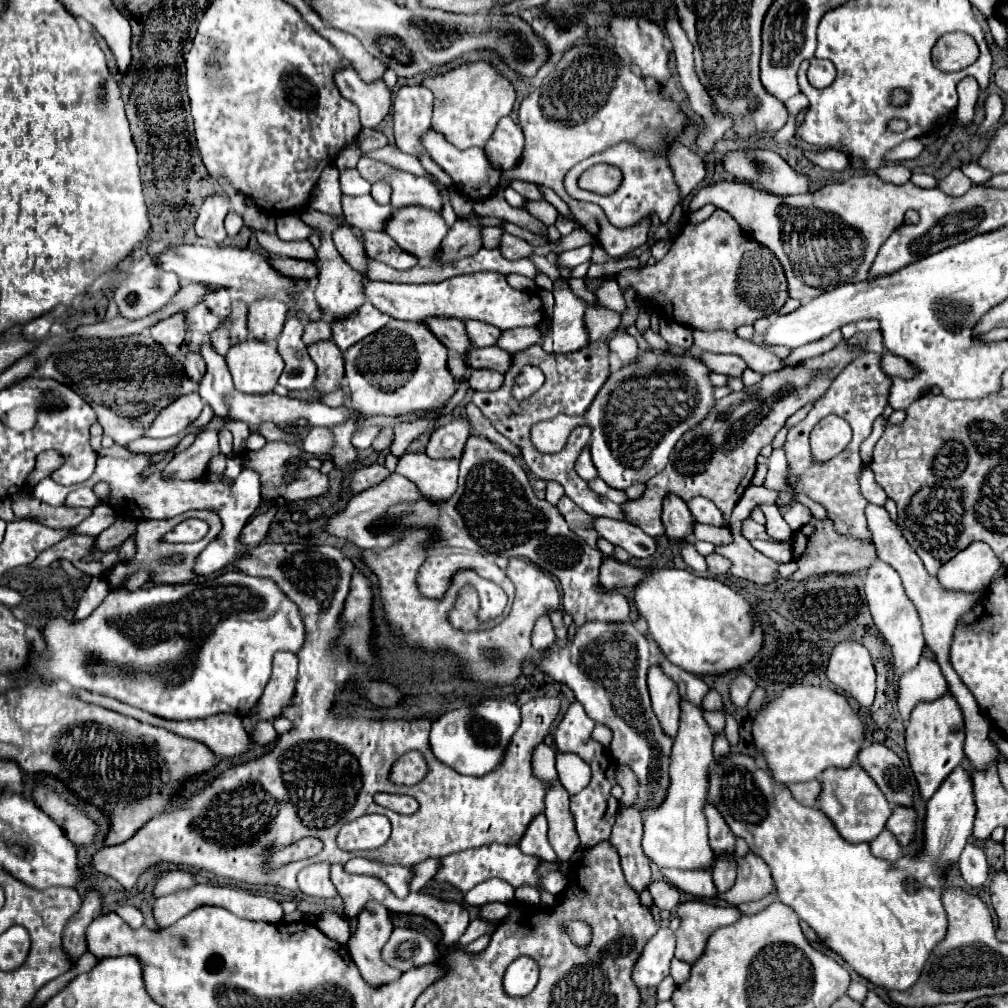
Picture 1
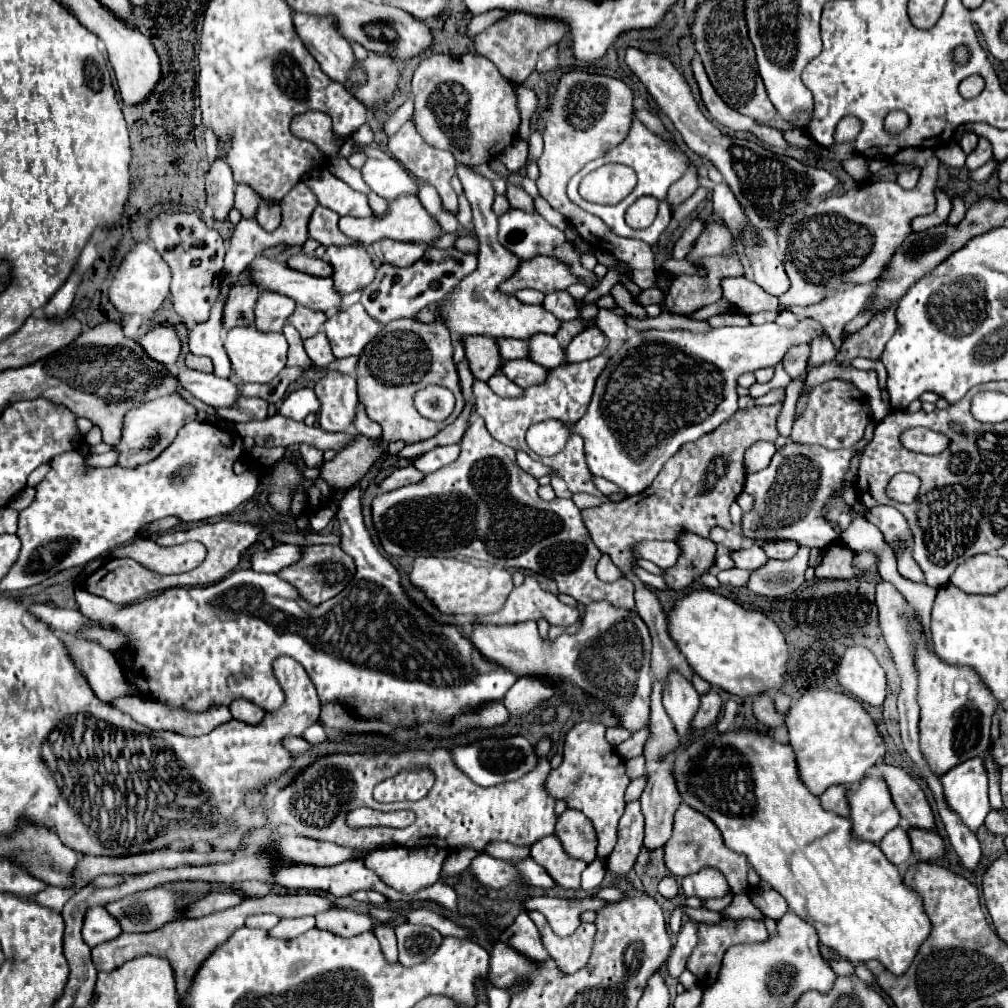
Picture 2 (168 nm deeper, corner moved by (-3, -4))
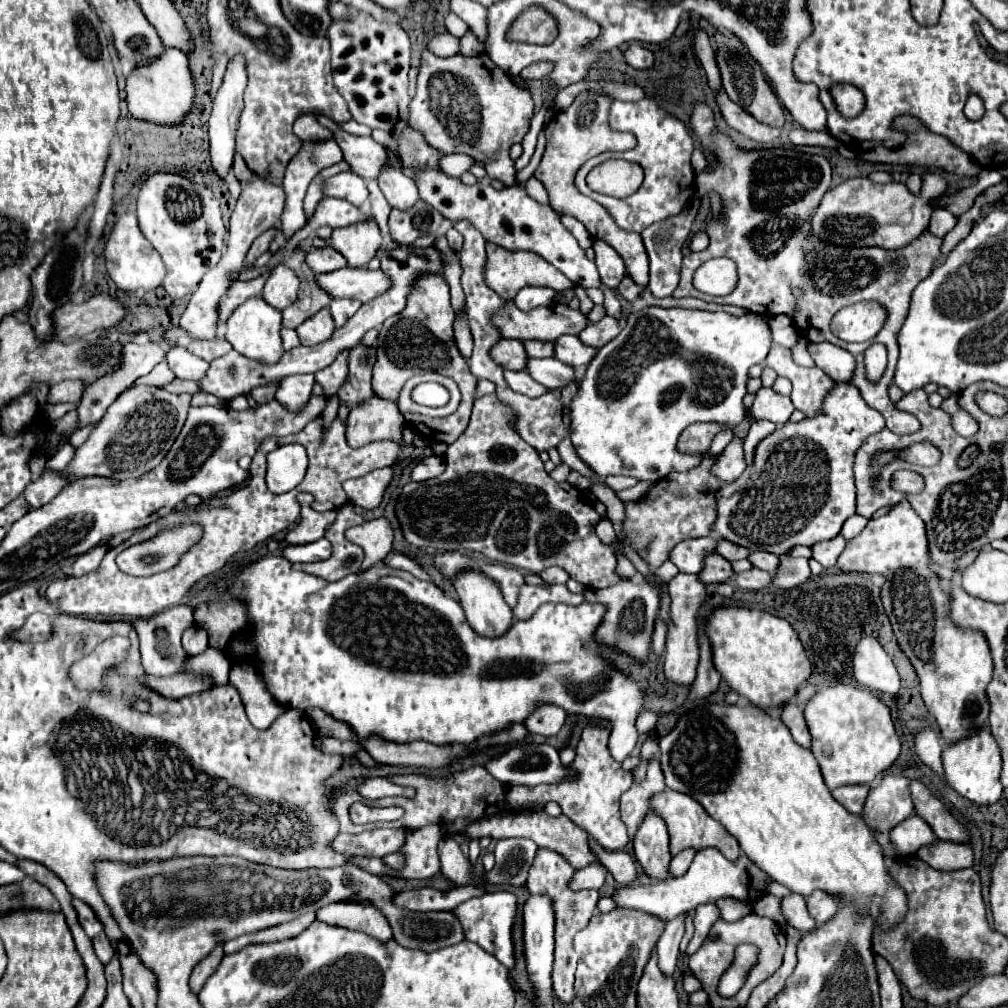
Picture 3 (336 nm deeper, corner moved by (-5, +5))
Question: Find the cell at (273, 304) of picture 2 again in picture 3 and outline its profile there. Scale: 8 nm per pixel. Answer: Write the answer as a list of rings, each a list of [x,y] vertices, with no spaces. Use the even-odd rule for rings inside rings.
[[[277,265],[269,279],[265,281],[261,297],[277,311],[283,311],[285,307],[297,301],[297,289],[299,289],[297,275],[285,265]]]

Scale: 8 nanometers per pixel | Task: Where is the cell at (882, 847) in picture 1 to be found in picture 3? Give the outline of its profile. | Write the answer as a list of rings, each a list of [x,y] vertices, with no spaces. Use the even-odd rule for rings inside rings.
[[[911,815],[905,821],[901,821],[897,827],[891,829],[889,839],[897,855],[913,855],[925,843],[933,843],[935,833],[921,817]]]

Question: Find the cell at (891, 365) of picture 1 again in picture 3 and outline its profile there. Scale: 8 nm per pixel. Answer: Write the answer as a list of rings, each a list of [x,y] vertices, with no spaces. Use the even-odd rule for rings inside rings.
[[[823,341],[823,343],[809,343],[809,353],[815,365],[821,367],[837,383],[853,379],[855,357],[849,351]]]

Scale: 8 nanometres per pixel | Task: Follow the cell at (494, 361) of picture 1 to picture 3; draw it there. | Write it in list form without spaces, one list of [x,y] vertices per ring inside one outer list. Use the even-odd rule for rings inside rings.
[[[549,357],[549,359],[529,359],[527,373],[547,389],[563,387],[575,379],[575,369]]]

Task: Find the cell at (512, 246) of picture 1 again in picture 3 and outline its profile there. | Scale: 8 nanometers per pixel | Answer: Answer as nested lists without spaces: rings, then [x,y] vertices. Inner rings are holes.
[[[503,301],[503,305],[491,315],[491,323],[493,327],[497,327],[497,331],[503,337],[509,339],[539,339],[539,341],[555,341],[559,335],[579,335],[581,329],[587,327],[587,317],[581,311],[571,309],[569,305],[547,305],[547,307],[535,307],[531,311],[521,311],[513,301]]]

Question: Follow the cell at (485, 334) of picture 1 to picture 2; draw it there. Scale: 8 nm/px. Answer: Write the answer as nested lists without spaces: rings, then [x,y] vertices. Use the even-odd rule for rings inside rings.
[[[499,340],[501,344],[501,354],[505,360],[517,360],[517,358],[529,358],[529,346],[527,340]]]

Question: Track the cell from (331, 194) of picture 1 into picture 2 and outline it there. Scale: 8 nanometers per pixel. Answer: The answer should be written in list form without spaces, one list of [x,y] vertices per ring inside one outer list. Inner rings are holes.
[[[397,196],[395,200],[389,202],[387,212],[381,216],[369,216],[369,218],[353,218],[353,216],[343,216],[339,218],[339,230],[351,238],[359,240],[363,244],[371,244],[379,238],[393,238],[393,240],[403,240],[403,242],[427,242],[433,244],[443,232],[437,220],[421,206],[417,196]]]

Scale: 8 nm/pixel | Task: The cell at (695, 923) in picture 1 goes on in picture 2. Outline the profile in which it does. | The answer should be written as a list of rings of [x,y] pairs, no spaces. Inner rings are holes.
[[[749,918],[747,920],[723,920],[717,926],[699,924],[699,944],[687,960],[687,970],[699,980],[701,986],[709,986],[709,984],[713,984],[713,980],[717,980],[723,954],[727,952],[729,946],[733,946],[733,944],[757,944],[757,942],[765,942],[767,938],[769,938],[767,928],[759,920],[749,920]]]

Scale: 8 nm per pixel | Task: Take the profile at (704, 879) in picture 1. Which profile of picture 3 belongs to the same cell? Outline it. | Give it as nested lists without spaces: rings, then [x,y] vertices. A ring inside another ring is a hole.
[[[701,849],[697,851],[689,871],[683,877],[667,879],[665,883],[657,883],[657,885],[619,887],[613,891],[611,899],[621,909],[639,909],[639,911],[657,915],[659,919],[671,921],[673,917],[685,911],[695,911],[695,907],[701,903],[715,903],[717,899],[723,899],[723,897],[733,897],[739,901],[755,901],[765,893],[767,881],[769,877],[743,853],[741,853],[741,859],[733,863],[725,859],[717,849]]]

